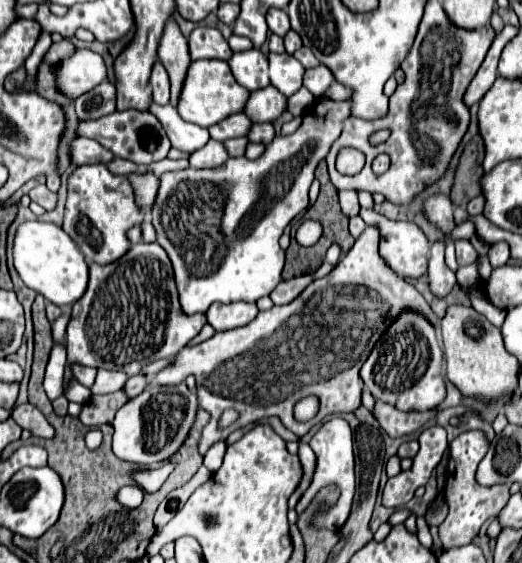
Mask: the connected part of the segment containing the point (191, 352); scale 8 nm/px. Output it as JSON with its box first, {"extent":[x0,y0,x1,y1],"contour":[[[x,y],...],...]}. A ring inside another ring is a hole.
{"extent":[152,227,440,453],"contour":[[[366,227],[366,231],[356,239],[354,247],[340,261],[340,265],[336,265],[326,277],[316,279],[312,285],[308,285],[300,293],[300,297],[296,297],[292,303],[280,305],[280,307],[274,305],[270,311],[260,311],[258,317],[254,321],[250,321],[246,327],[214,333],[214,337],[210,337],[208,341],[204,341],[196,347],[184,347],[176,355],[176,361],[152,379],[152,385],[156,385],[156,383],[158,385],[178,385],[190,373],[196,377],[200,407],[204,407],[212,415],[210,423],[202,431],[200,453],[206,453],[214,441],[226,439],[234,429],[244,427],[244,425],[258,421],[262,417],[276,415],[282,419],[282,423],[296,437],[304,437],[314,425],[322,423],[326,417],[336,415],[336,413],[350,413],[356,407],[360,407],[360,393],[364,387],[362,379],[360,379],[360,367],[366,361],[368,353],[372,351],[374,343],[380,339],[380,335],[386,331],[390,321],[402,309],[410,307],[410,309],[420,311],[438,329],[440,319],[432,313],[432,309],[428,307],[424,297],[414,289],[414,285],[410,285],[404,277],[398,277],[386,265],[386,261],[382,261],[382,255],[378,253],[378,237],[380,235],[378,235],[376,227]],[[306,395],[320,397],[320,413],[316,415],[316,421],[298,423],[292,417],[292,407],[294,407],[294,401],[298,401]],[[226,409],[236,409],[238,419],[232,425],[222,429],[218,425],[218,421]]]}

